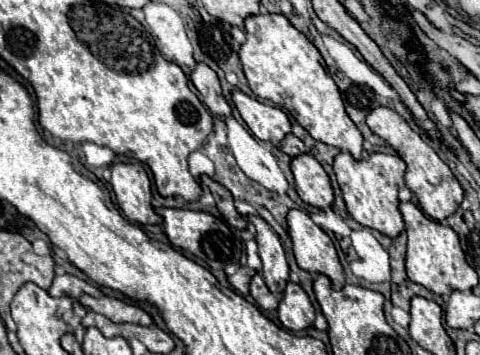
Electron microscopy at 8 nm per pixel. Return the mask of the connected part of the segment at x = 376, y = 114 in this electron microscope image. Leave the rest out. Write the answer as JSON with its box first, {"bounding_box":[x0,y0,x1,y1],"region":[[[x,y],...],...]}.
{"bounding_box":[367,107,463,221],"region":[[[377,107],[367,115],[369,129],[373,133],[377,133],[381,139],[385,139],[397,153],[399,157],[407,163],[407,171],[405,171],[405,183],[407,187],[417,195],[421,209],[425,211],[425,215],[429,215],[435,221],[443,221],[447,215],[451,215],[455,211],[455,207],[459,207],[459,203],[463,201],[463,189],[457,183],[457,179],[453,177],[451,169],[441,161],[441,157],[421,139],[419,133],[415,133],[407,121],[393,109],[389,107]]]}

